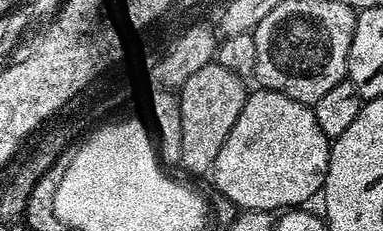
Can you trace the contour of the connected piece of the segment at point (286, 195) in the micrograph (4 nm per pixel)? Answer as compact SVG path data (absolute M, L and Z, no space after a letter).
M258 87L256 91L246 95L243 110L239 110L239 118L235 118L235 126L231 128L231 134L227 134L227 142L223 142L223 150L219 150L219 158L215 158L212 187L236 204L238 209L251 212L276 213L308 205L305 203L325 187L330 137L319 130L319 122L310 105L295 102L283 94L272 92L270 88Z

